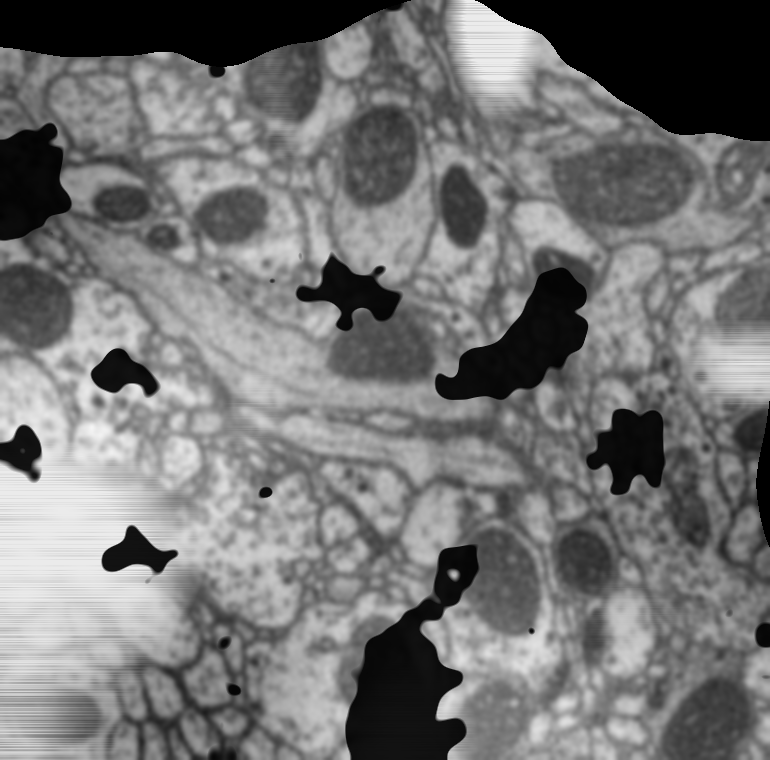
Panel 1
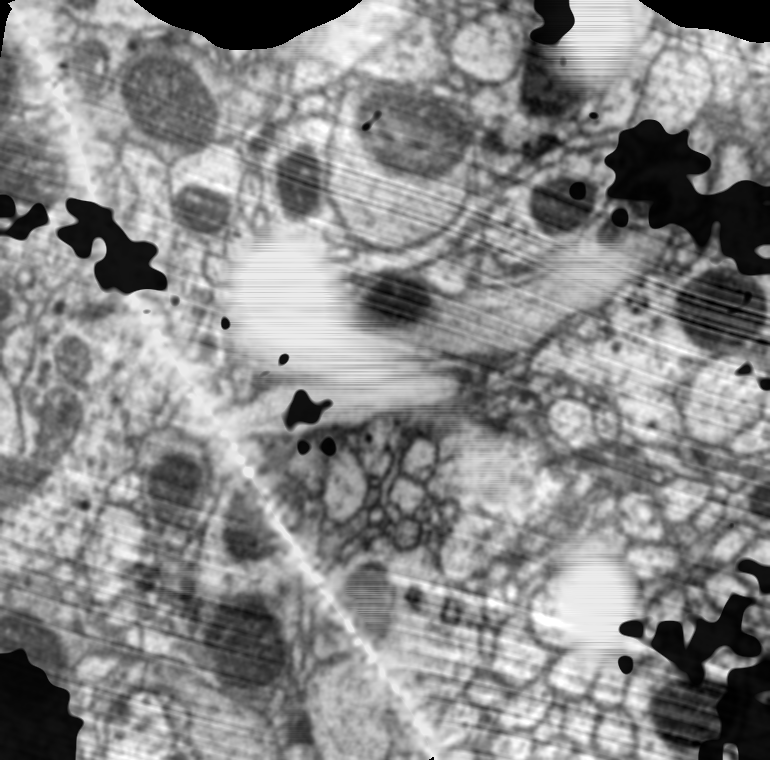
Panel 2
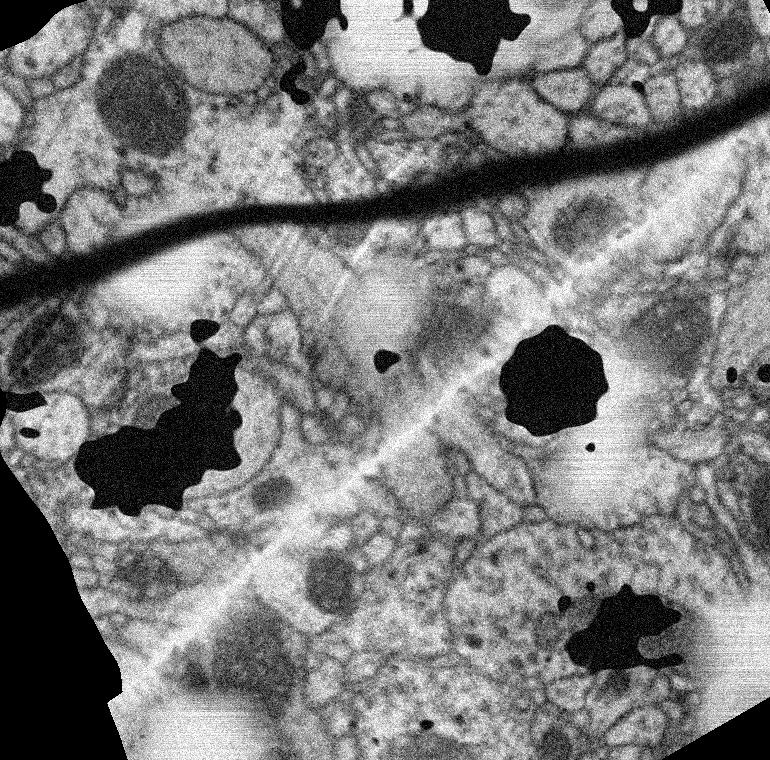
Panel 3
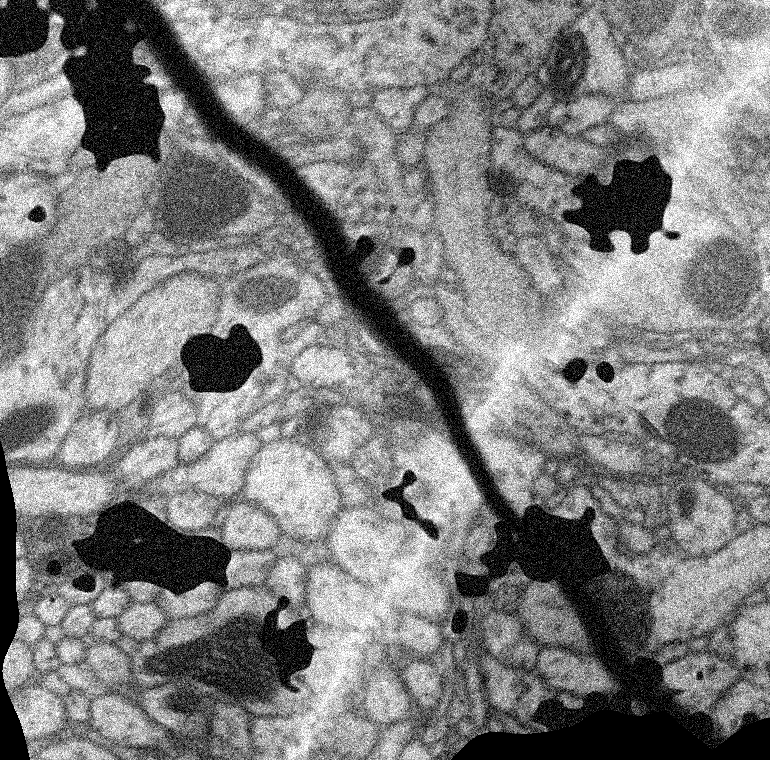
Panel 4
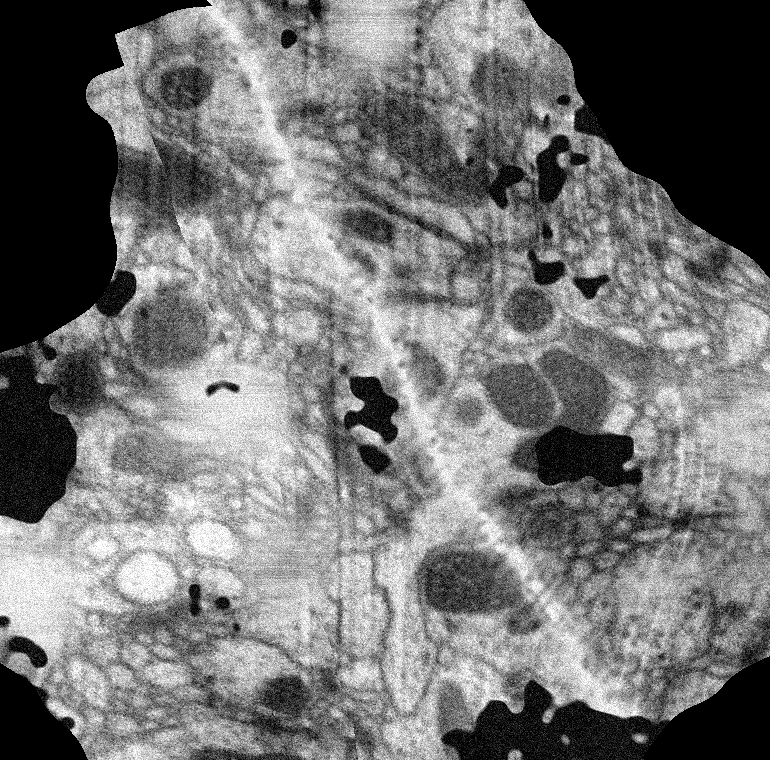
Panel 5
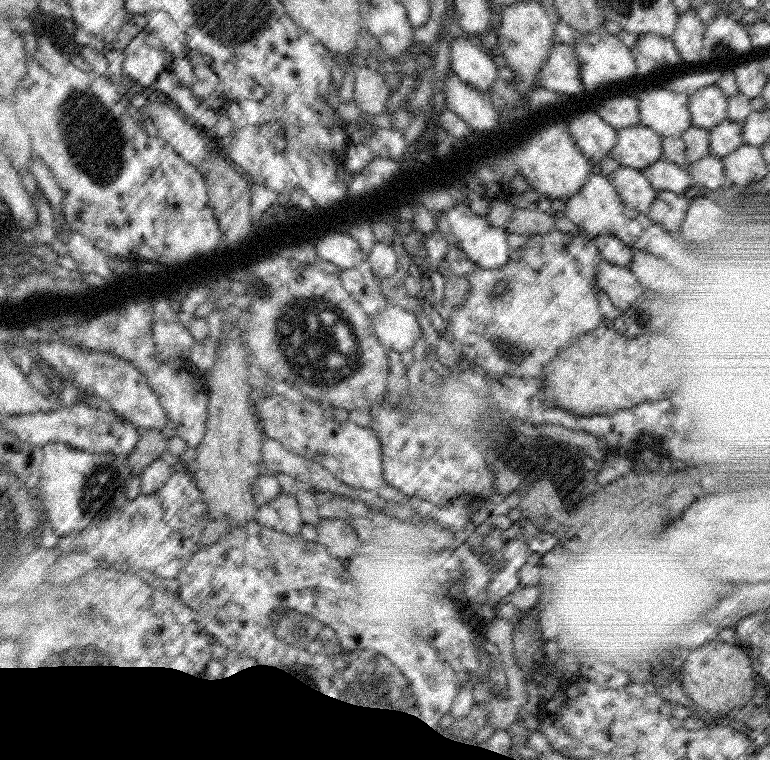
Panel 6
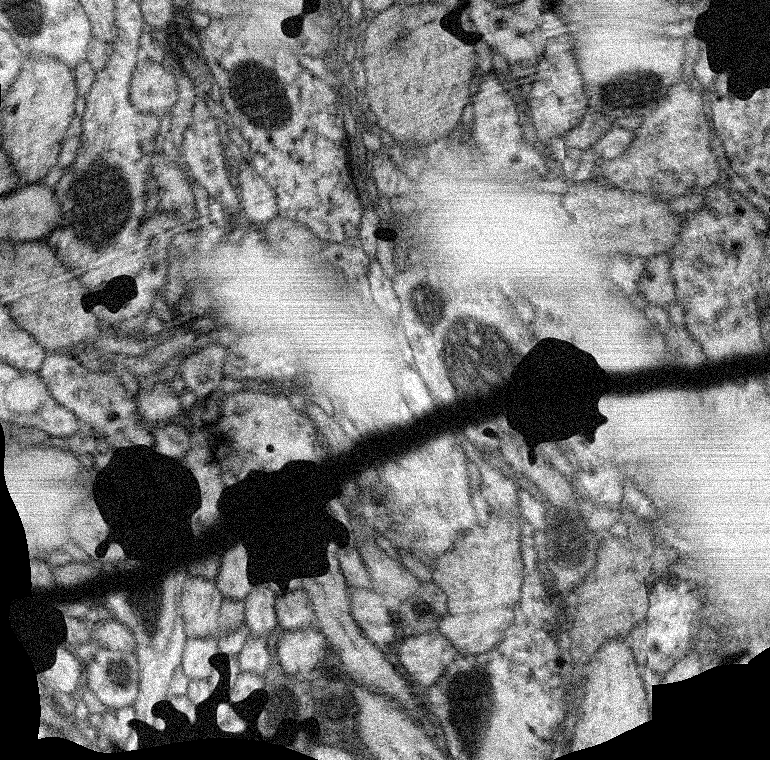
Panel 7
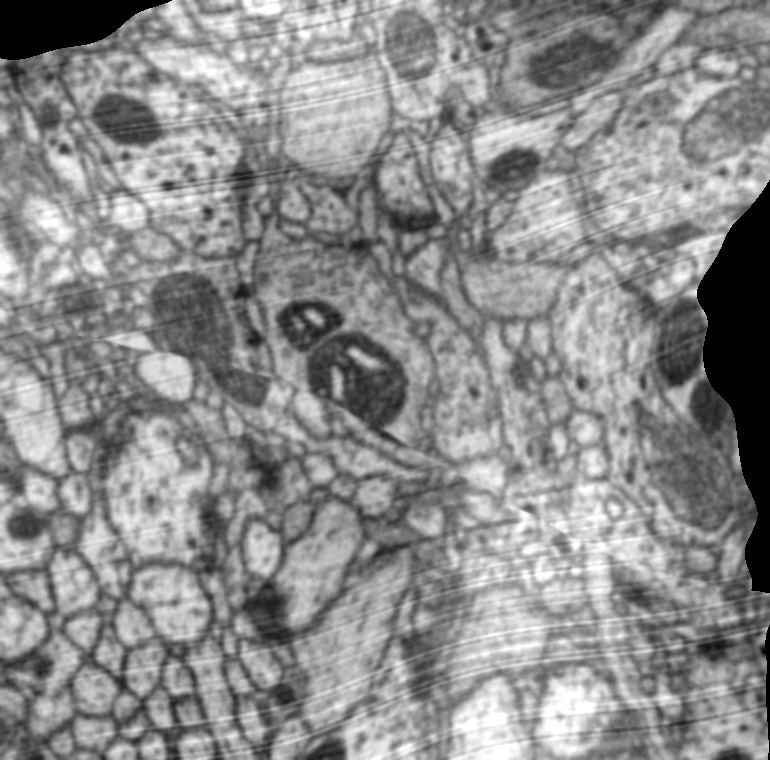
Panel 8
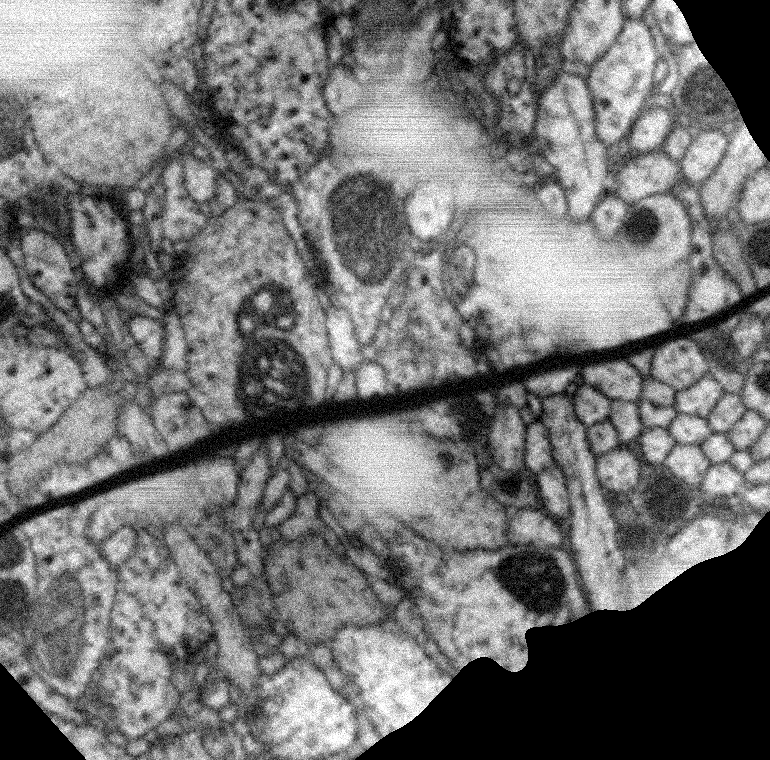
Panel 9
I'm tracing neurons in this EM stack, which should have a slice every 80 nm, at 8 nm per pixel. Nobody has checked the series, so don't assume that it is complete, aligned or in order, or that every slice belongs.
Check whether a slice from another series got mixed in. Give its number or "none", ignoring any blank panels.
5

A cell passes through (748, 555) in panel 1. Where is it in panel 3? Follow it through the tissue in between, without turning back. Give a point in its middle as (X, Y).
(620, 687)

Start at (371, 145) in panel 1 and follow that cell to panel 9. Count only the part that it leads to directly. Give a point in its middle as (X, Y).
(107, 123)

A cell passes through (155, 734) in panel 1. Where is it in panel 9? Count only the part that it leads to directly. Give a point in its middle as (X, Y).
(610, 374)

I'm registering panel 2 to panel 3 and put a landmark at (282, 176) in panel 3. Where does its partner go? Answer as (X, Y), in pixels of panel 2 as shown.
(603, 375)

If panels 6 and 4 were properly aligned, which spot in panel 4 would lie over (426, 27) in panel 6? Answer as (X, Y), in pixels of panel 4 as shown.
(465, 643)

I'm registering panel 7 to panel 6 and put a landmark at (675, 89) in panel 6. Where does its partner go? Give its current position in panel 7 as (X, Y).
(180, 625)

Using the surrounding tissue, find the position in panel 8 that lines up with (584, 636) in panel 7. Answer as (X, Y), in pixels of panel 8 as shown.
(448, 691)

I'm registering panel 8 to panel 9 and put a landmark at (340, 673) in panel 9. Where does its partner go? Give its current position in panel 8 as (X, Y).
(535, 695)

